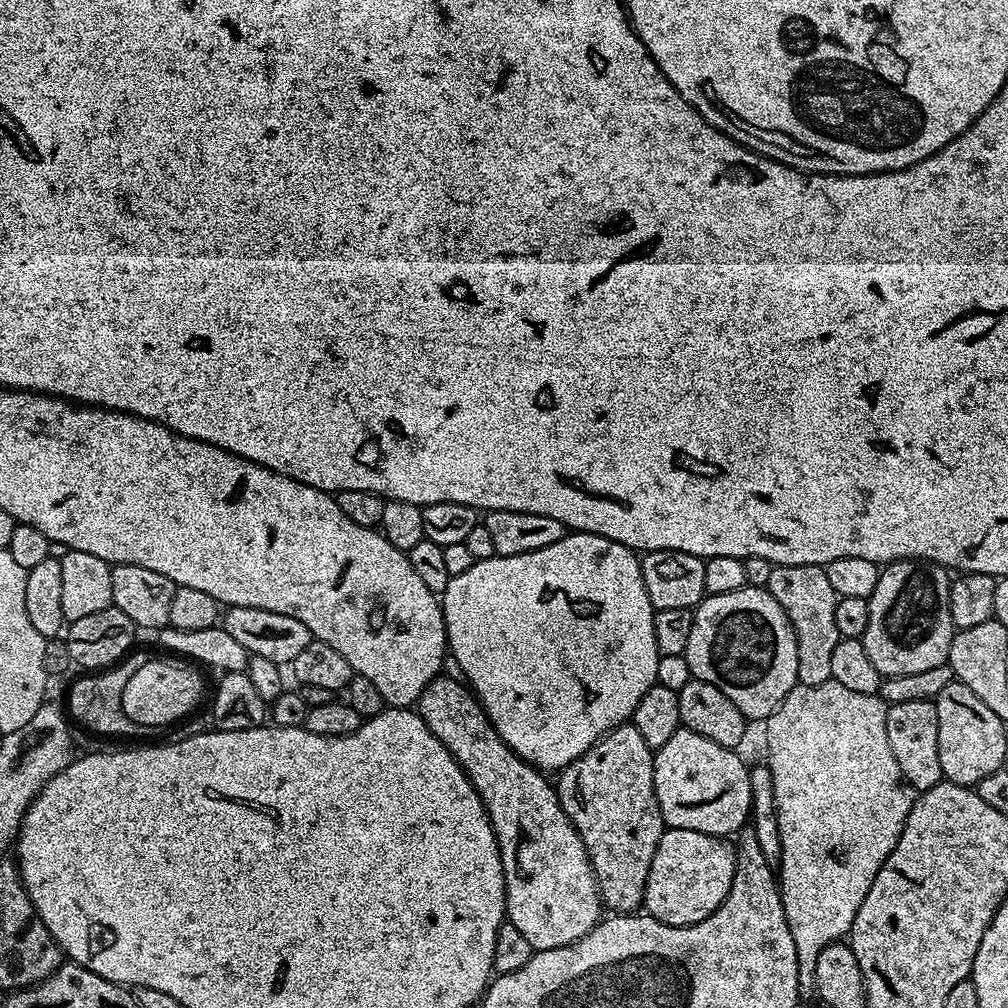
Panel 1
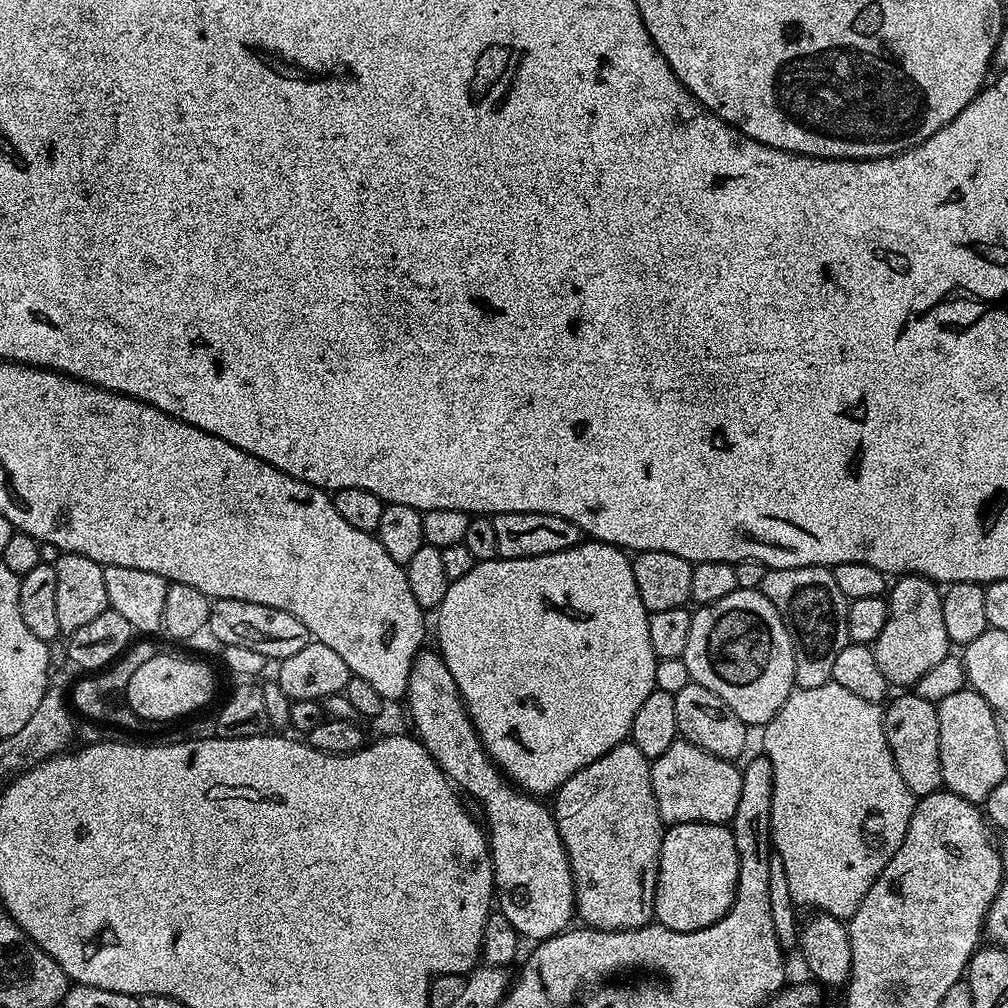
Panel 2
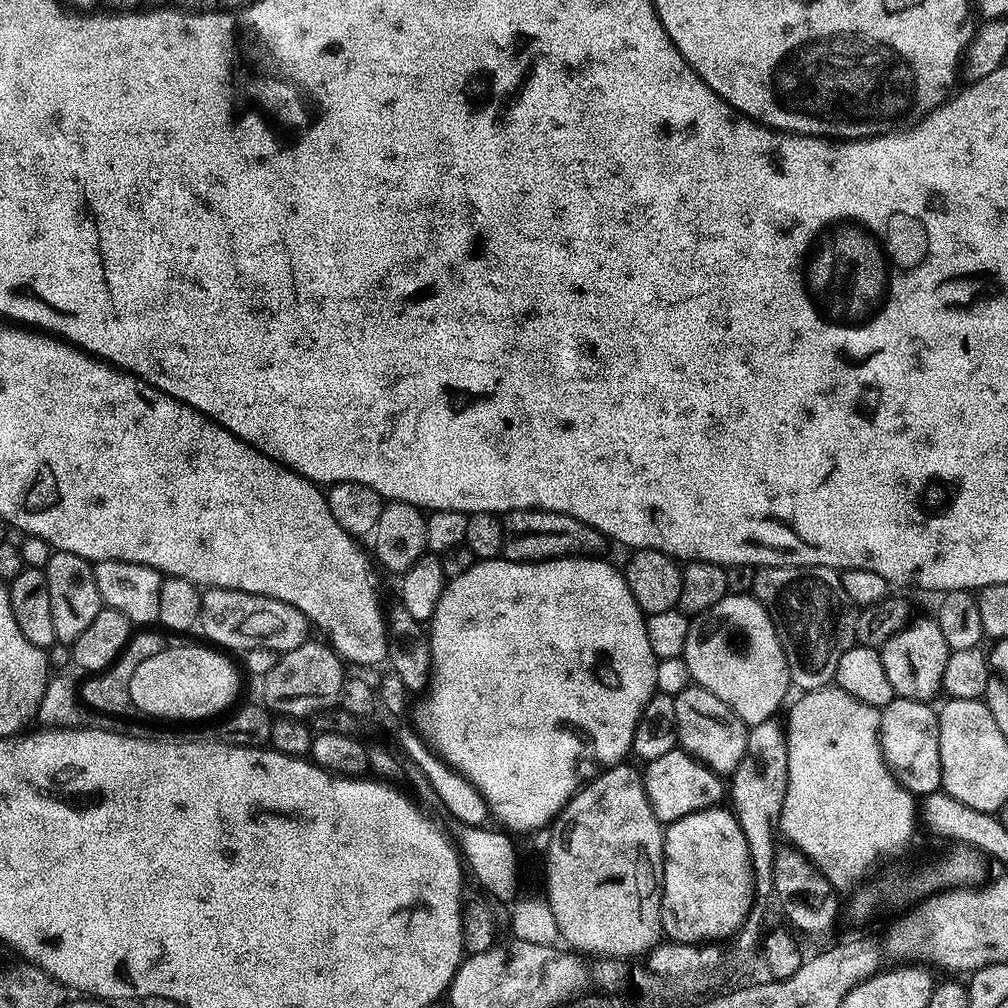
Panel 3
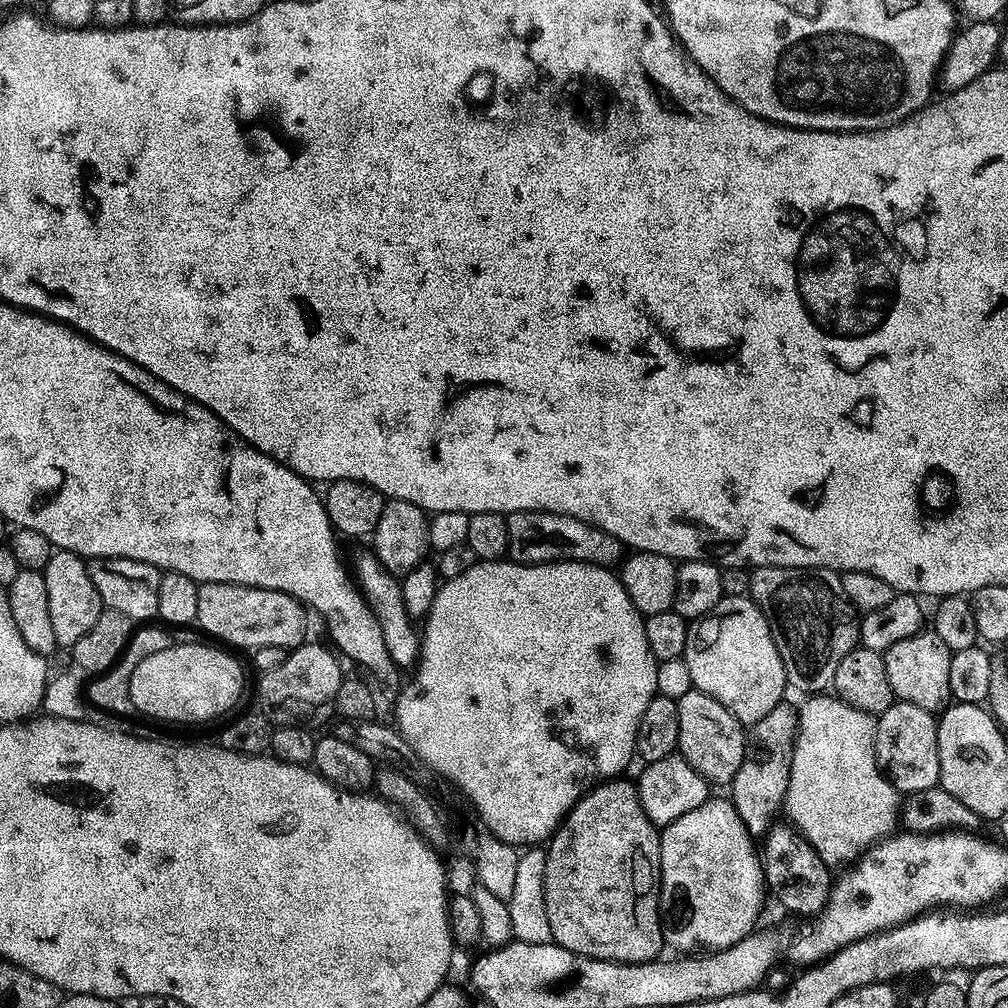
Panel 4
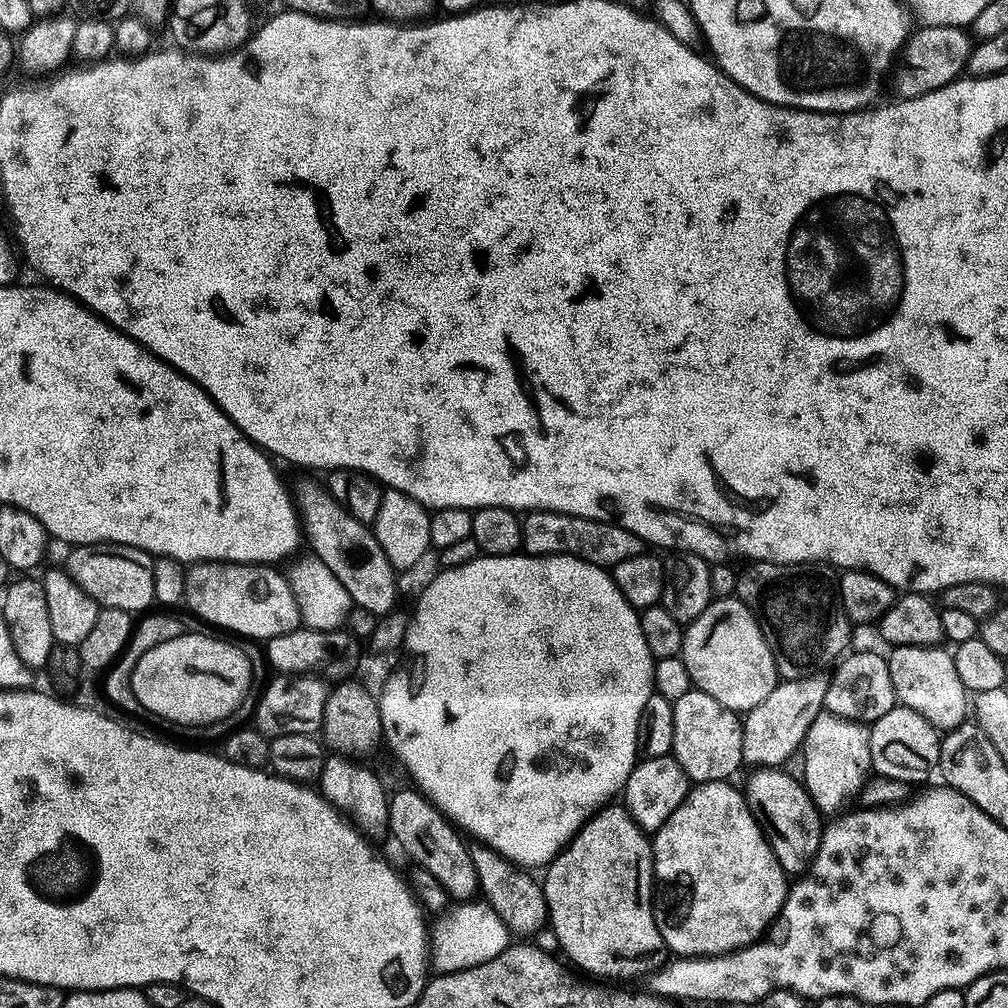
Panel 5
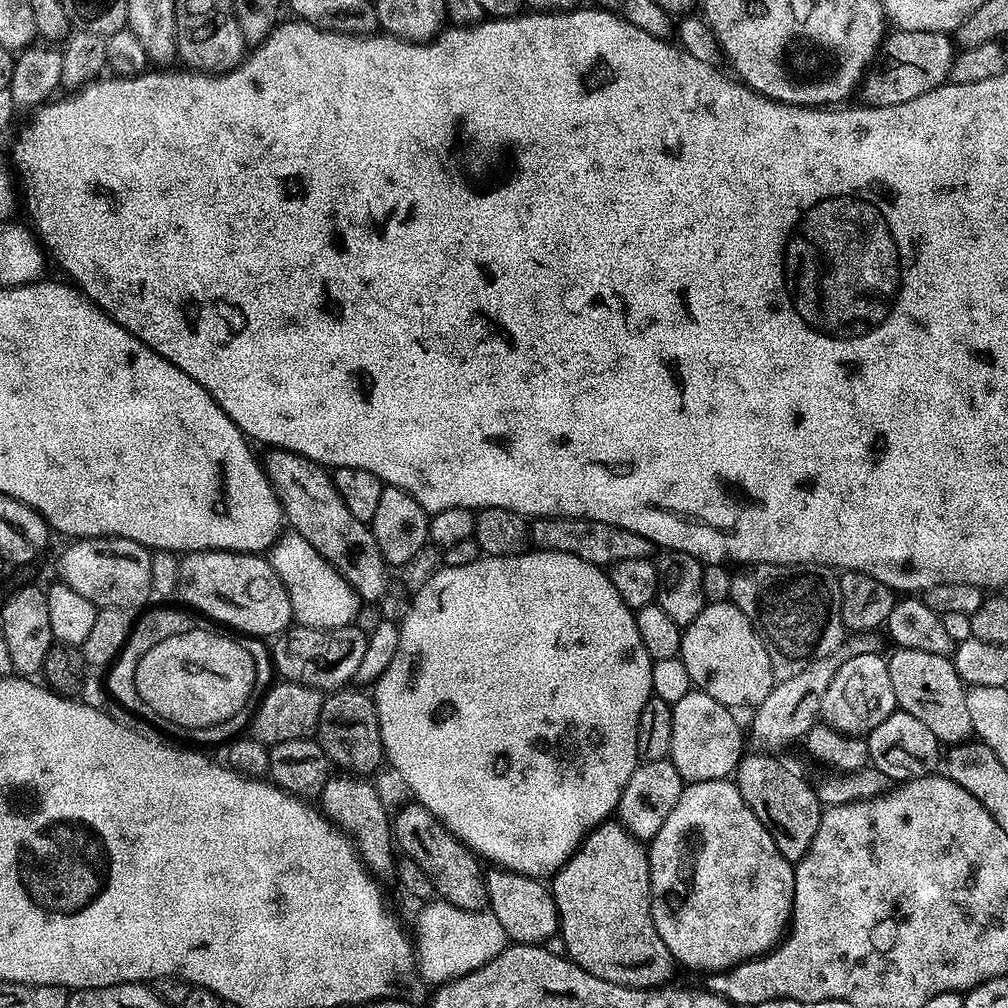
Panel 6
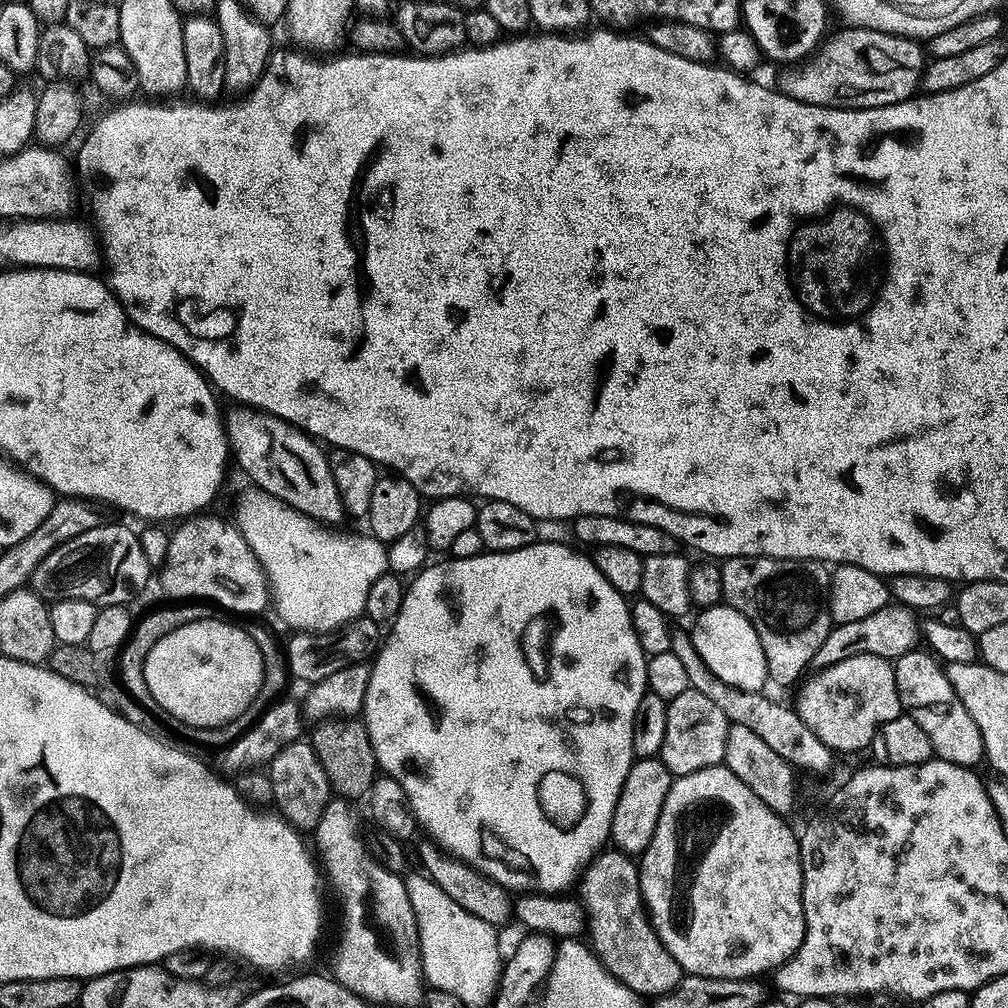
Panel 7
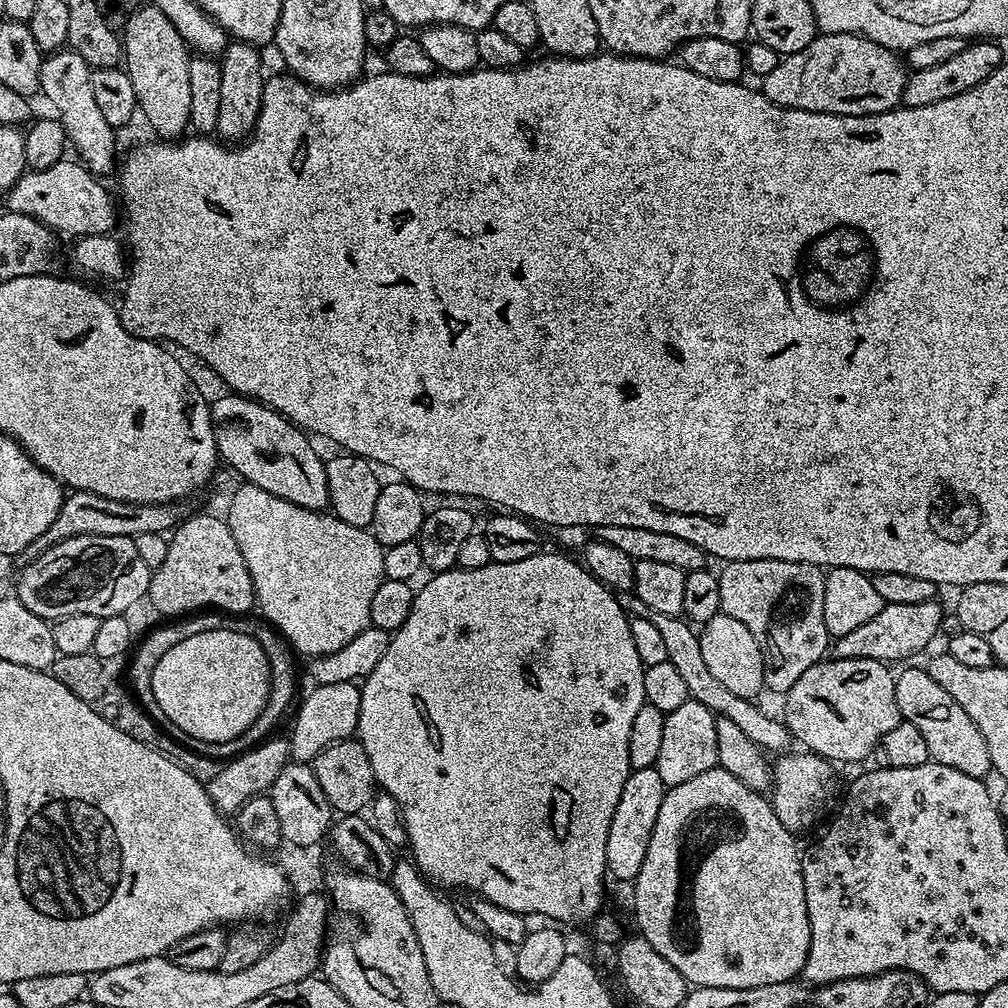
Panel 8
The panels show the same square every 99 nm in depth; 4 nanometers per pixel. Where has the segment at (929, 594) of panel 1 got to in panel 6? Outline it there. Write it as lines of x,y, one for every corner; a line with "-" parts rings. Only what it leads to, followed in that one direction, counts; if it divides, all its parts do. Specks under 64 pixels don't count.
913,648
895,649
893,656
887,657
890,670
890,686
894,686
894,698
899,711
906,714
914,714
934,734
934,738
944,746
963,744
973,735
970,713
966,711
966,685
956,672
956,665
949,657
938,654
926,654
926,650
914,650

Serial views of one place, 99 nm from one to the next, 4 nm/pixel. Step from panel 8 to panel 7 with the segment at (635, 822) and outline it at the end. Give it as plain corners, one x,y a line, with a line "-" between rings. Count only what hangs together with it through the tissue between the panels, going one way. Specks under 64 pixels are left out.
640,758
633,763
630,774
626,774
626,782
622,782
618,806
614,806
610,840
619,851
642,854
646,846
650,846
650,838
654,838
654,830
662,814
662,802
666,802
666,794
670,794
673,779
672,771
658,758

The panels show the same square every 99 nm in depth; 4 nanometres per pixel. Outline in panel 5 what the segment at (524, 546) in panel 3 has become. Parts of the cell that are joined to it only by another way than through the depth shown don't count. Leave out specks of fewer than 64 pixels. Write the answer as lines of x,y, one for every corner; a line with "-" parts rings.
532,510
523,517
520,525
520,547
526,556
577,556
594,566
611,570
625,558
634,558
645,551
646,545
643,540
630,534
630,530
615,522

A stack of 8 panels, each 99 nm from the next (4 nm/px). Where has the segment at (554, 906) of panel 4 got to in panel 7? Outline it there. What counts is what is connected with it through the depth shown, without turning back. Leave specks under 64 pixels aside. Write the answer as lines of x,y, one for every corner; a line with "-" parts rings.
619,850
601,851
588,861
578,880
580,895
578,900
583,907
583,915
586,917
586,936
590,941
590,948
595,957
604,965
605,970
615,980
622,983
635,992
641,998
655,998
664,996
670,990
674,990
682,979
682,969
678,961
662,946
658,934
652,928
652,922
648,919
644,907
644,896
640,892
640,870
637,861
631,855

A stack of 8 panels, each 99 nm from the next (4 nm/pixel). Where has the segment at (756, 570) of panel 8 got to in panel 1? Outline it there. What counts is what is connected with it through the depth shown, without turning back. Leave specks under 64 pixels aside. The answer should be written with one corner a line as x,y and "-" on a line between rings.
777,564
770,574
767,590
782,606
796,635
798,646
798,681
806,686
818,686
832,679
830,657
841,636
834,622
838,599
834,586
826,579
826,570
819,564

